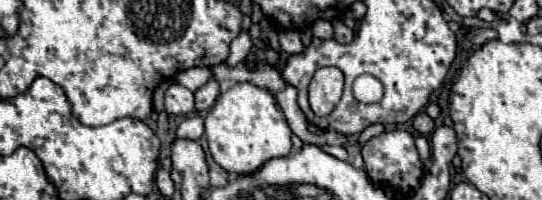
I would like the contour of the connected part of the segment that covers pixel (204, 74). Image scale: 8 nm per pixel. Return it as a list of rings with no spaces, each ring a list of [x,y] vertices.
[[[193,67],[193,69],[185,69],[185,71],[177,73],[175,79],[177,79],[179,83],[183,83],[187,89],[197,91],[197,89],[203,87],[209,79],[215,79],[215,77],[213,77],[213,71],[211,71],[209,67]]]

